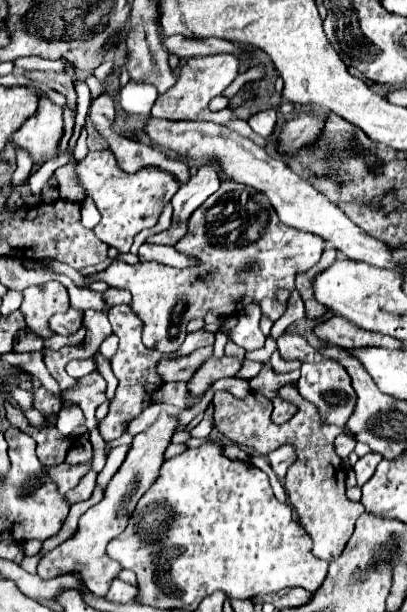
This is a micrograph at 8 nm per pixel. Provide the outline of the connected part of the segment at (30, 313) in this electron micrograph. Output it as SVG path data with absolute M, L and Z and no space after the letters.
M57 280L41 286L29 286L23 290L23 304L19 310L23 312L29 330L43 340L49 340L53 338L53 330L49 330L49 318L57 312L69 310L67 288Z

